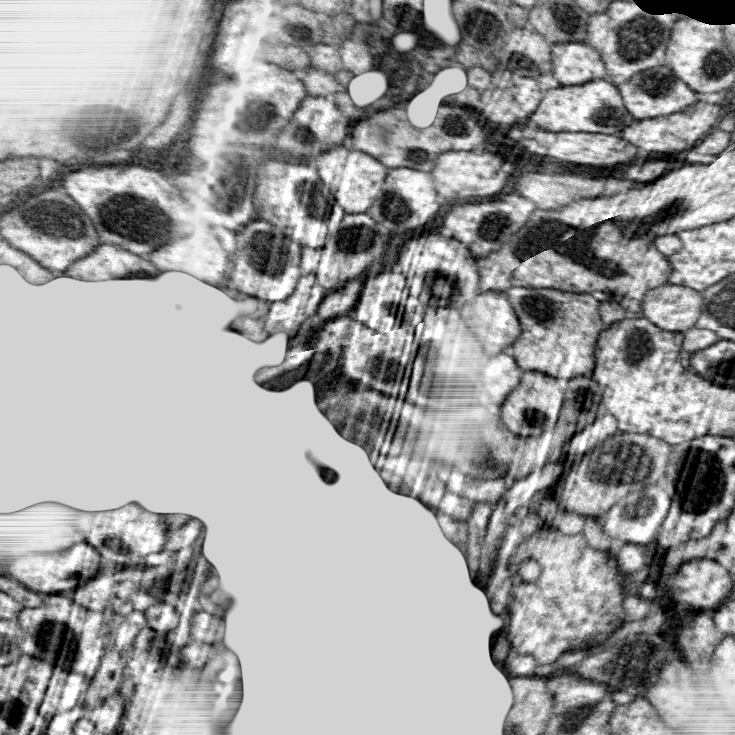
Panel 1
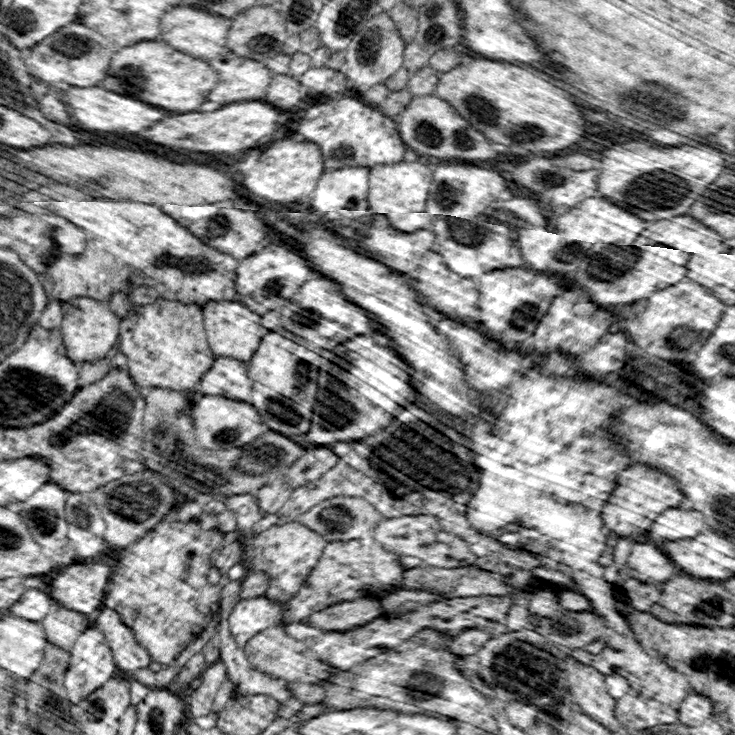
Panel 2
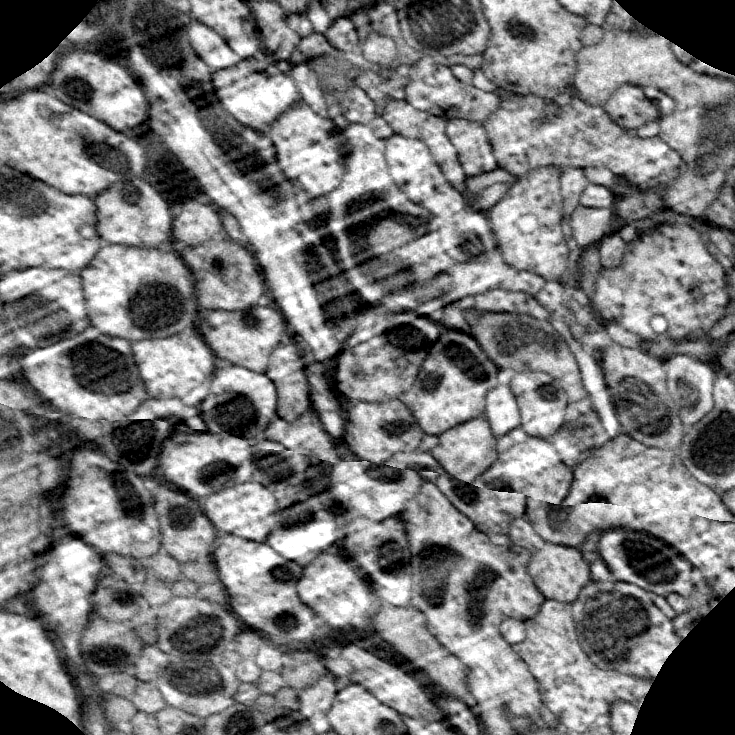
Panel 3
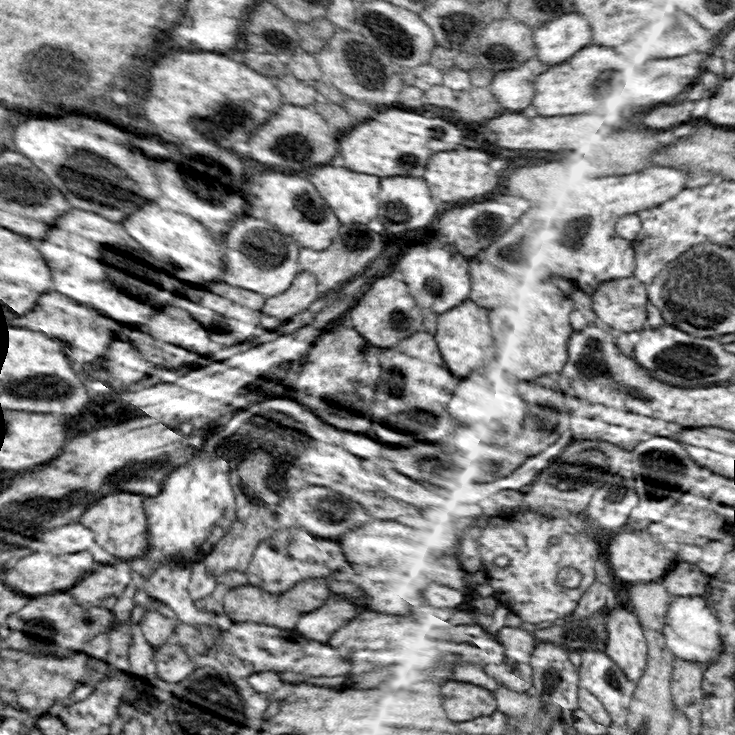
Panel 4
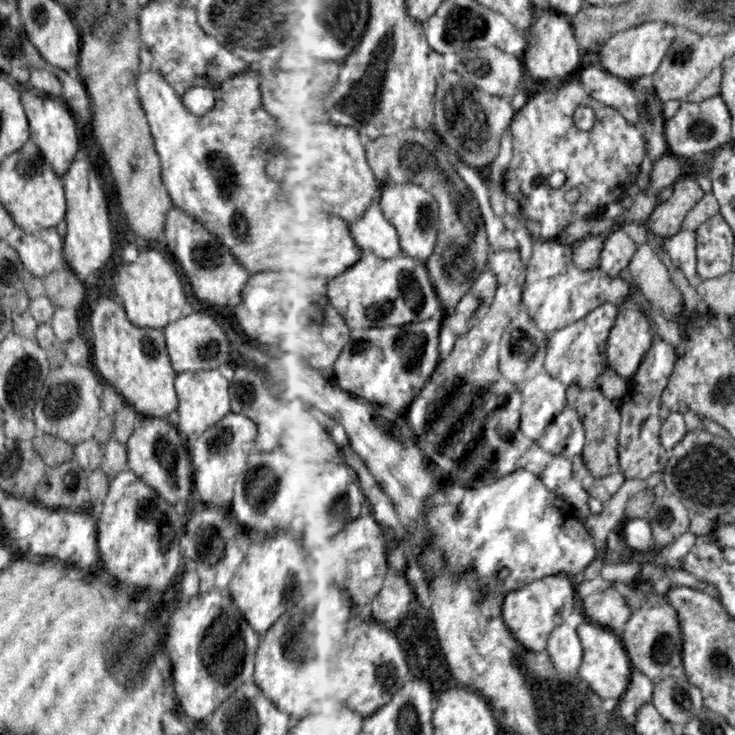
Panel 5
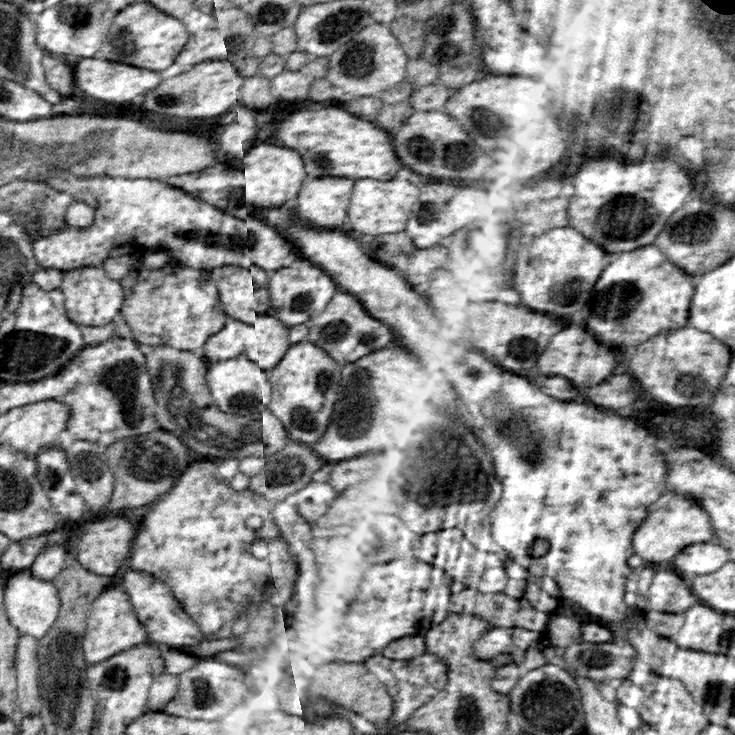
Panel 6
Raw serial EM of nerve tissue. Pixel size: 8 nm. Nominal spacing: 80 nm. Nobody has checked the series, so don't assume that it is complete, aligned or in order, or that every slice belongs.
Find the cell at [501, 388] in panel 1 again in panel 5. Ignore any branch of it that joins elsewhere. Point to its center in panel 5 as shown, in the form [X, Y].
[374, 233]

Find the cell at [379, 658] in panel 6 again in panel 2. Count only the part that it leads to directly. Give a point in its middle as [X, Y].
[483, 612]

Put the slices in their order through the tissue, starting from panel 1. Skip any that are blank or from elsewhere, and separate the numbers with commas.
1, 3, 4, 5, 2, 6

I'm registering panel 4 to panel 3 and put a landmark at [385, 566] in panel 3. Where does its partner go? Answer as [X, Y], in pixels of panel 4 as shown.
[490, 219]

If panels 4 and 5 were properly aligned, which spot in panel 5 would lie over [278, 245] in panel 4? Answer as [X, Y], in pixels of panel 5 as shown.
[258, 471]

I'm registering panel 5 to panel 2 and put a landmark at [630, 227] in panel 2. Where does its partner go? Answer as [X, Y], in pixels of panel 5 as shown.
[260, 626]

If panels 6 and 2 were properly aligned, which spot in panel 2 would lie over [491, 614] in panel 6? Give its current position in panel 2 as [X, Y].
[462, 584]

